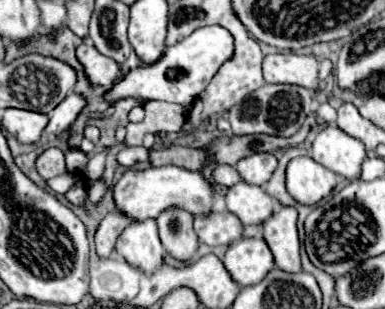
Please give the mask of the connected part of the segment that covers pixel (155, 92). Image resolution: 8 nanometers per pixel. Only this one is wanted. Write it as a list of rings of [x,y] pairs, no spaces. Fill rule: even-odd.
[[[203,26],[195,30],[185,40],[169,46],[165,50],[165,58],[155,62],[153,66],[139,66],[131,70],[121,82],[107,92],[107,100],[121,100],[121,98],[149,98],[149,100],[165,100],[189,106],[193,100],[205,90],[211,78],[217,74],[221,64],[231,60],[235,54],[235,40],[229,30],[223,26]]]

